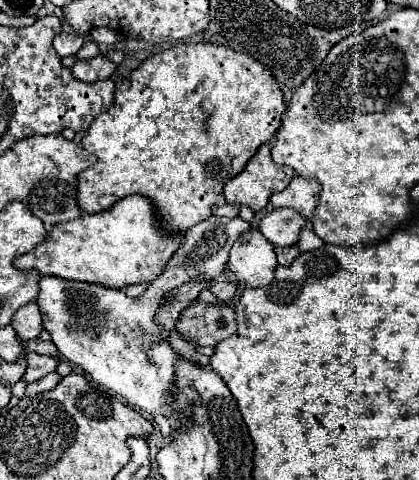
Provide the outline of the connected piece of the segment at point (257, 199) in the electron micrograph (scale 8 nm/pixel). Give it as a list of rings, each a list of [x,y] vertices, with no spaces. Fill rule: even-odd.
[[[262,145],[246,163],[244,171],[224,185],[224,197],[228,203],[248,205],[252,211],[260,211],[268,205],[272,193],[286,189],[292,177],[294,169],[276,165],[270,157],[270,145]]]

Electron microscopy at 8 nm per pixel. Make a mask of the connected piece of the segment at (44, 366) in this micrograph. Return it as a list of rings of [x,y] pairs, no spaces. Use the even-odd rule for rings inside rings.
[[[28,353],[26,357],[30,357],[30,365],[24,373],[24,381],[36,381],[48,373],[52,373],[58,365],[58,359],[56,357],[48,357],[48,355],[40,355],[40,353]]]

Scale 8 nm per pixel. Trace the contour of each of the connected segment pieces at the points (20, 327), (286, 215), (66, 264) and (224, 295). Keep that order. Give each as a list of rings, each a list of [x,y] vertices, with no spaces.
[[[26,303],[26,305],[22,305],[22,307],[14,313],[10,325],[14,327],[18,339],[24,339],[24,341],[36,339],[36,337],[40,335],[40,331],[42,331],[40,311],[38,311],[36,303]]]
[[[282,207],[282,209],[274,209],[270,215],[266,215],[260,221],[260,231],[270,243],[286,247],[298,243],[298,231],[304,225],[306,221],[304,215],[300,215],[300,211]]]
[[[132,195],[120,199],[112,209],[102,213],[84,213],[74,221],[54,225],[40,245],[14,259],[14,267],[20,271],[34,269],[40,275],[54,275],[68,281],[126,289],[138,283],[152,283],[156,275],[164,271],[182,239],[180,235],[166,235],[158,229],[150,199]]]
[[[220,279],[220,281],[214,281],[214,283],[208,287],[208,291],[210,291],[216,299],[220,299],[220,301],[230,301],[230,299],[234,297],[234,293],[236,293],[236,283],[226,281],[226,279]]]

